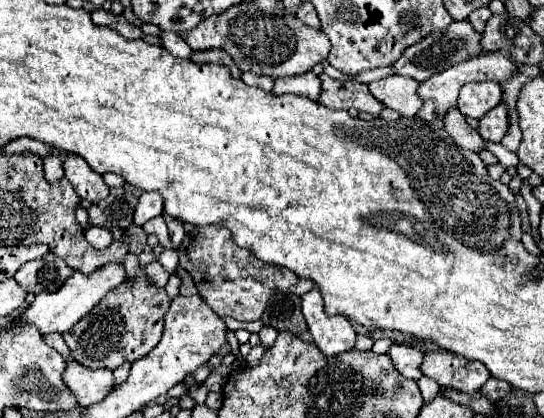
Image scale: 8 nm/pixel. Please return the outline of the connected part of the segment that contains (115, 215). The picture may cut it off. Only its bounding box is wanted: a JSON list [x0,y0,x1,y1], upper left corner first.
[89,192,137,228]

